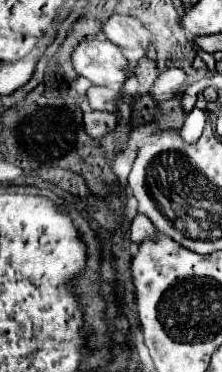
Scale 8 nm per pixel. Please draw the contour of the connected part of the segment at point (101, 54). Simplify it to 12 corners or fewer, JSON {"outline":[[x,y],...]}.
{"outline":[[108,40],[80,42],[70,60],[96,86],[120,90],[128,62]]}

